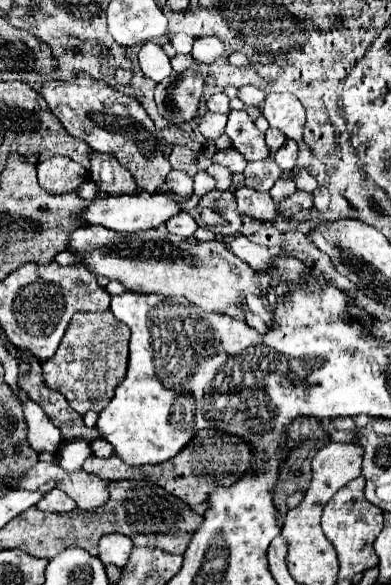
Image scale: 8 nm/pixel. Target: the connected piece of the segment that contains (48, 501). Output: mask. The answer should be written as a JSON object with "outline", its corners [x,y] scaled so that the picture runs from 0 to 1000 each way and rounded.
{"outline":[[[138,836],[133,843],[118,843],[92,867],[102,874],[184,874],[194,870],[194,860],[169,843],[153,843],[153,836]]]}

